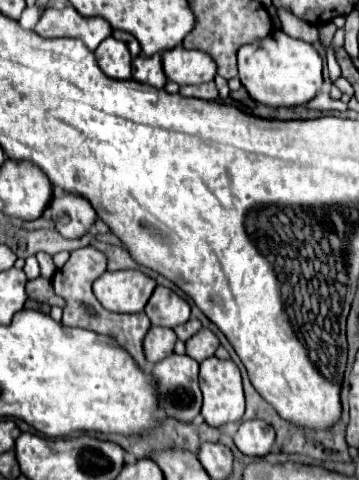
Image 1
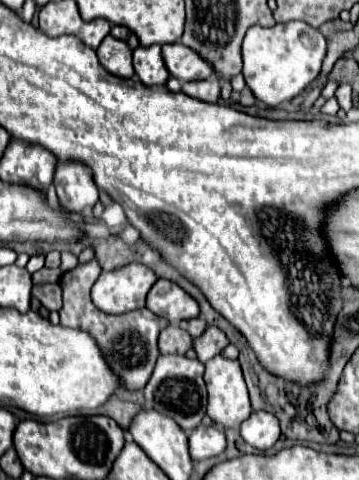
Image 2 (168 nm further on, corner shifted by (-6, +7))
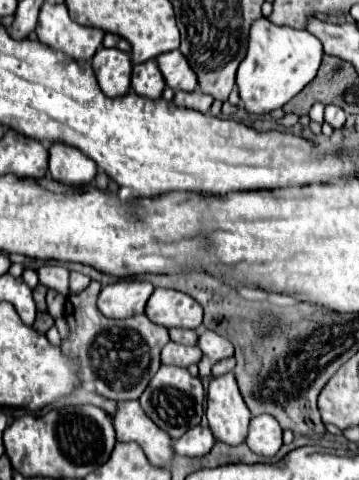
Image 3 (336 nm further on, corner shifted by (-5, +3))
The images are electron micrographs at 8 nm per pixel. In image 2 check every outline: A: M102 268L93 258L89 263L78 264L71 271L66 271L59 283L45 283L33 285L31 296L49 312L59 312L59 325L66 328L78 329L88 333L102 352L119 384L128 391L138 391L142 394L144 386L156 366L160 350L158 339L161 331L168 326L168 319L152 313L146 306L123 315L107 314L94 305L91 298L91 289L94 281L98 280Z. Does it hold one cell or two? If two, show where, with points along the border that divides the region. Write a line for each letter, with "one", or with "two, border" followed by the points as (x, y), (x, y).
A: two, border (59, 283), (62, 292), (62, 305), (59, 311)

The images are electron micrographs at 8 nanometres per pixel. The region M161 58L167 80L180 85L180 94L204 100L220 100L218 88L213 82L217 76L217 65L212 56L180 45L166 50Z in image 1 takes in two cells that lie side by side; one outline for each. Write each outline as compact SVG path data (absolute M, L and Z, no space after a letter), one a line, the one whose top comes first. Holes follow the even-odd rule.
M176 46L161 54L162 67L171 80L181 86L211 82L217 76L217 65L212 56L201 50Z
M213 81L198 85L185 85L179 89L179 93L186 97L215 101L220 100L218 88Z

